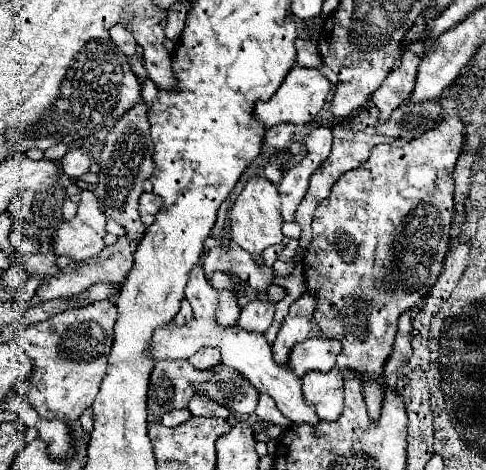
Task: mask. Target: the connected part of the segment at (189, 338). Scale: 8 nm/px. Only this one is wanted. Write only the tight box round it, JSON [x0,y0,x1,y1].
[153,263,319,425]

